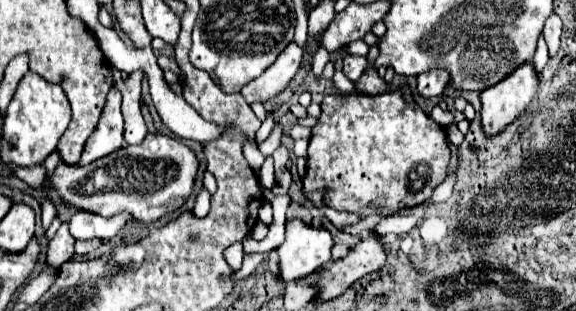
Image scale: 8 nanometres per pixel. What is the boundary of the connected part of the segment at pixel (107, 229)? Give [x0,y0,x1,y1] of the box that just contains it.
[71,209,131,239]

